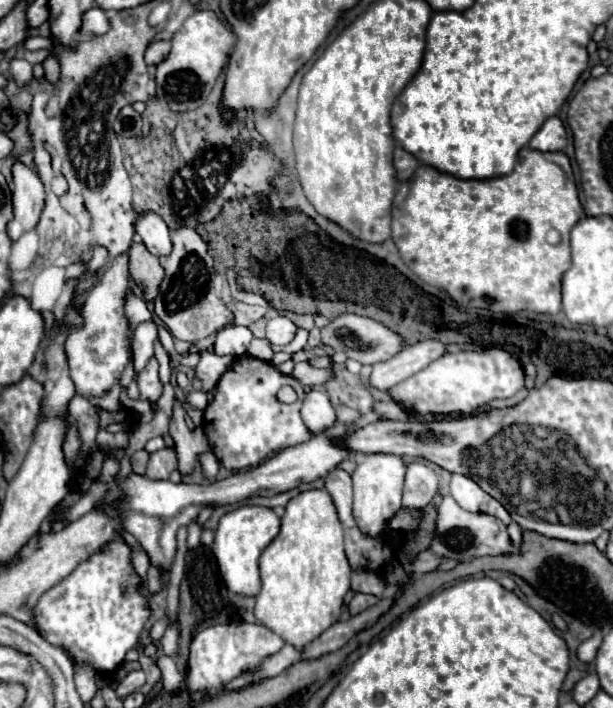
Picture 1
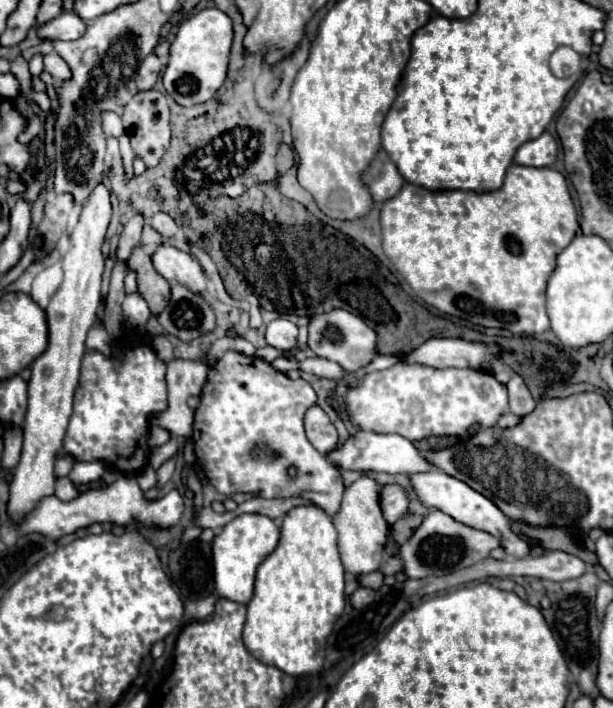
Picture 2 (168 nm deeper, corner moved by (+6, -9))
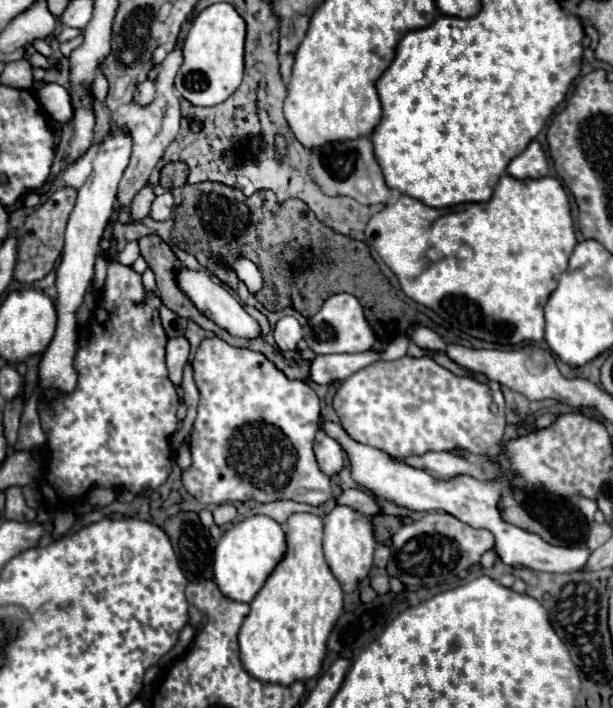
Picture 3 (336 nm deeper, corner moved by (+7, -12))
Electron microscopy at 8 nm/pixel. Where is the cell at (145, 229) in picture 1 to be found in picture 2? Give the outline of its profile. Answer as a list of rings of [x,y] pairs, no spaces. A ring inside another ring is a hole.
[[[161,245],[153,253],[153,265],[167,281],[177,281],[199,295],[207,293],[207,275],[199,261],[193,259],[187,251]]]

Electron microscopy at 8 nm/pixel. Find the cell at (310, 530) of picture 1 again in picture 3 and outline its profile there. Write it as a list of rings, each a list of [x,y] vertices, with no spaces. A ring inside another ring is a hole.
[[[292,514],[286,522],[286,554],[276,564],[272,574],[266,578],[256,598],[250,602],[250,614],[246,616],[238,632],[238,642],[240,642],[240,660],[246,672],[258,680],[288,686],[298,680],[314,678],[322,668],[322,660],[326,656],[328,634],[332,632],[344,606],[342,602],[344,590],[340,582],[334,578],[328,562],[324,560],[324,552],[322,552],[324,534],[322,532],[324,532],[324,524],[318,516]]]

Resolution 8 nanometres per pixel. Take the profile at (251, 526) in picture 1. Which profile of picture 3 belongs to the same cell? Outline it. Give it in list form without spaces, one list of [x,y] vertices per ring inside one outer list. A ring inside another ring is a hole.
[[[250,516],[238,524],[232,524],[220,538],[214,550],[214,582],[220,592],[236,602],[250,602],[262,588],[268,574],[280,562],[286,552],[286,540],[282,526],[268,516]]]

